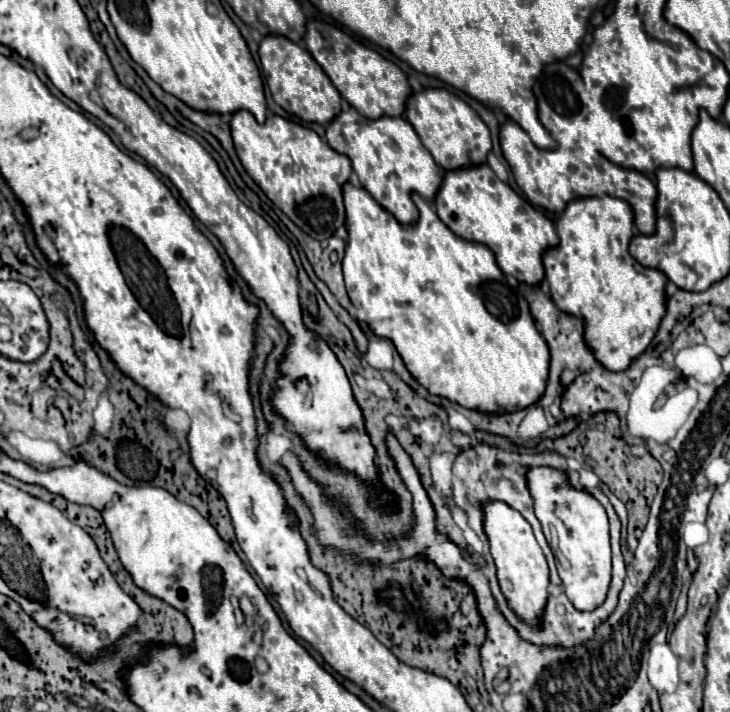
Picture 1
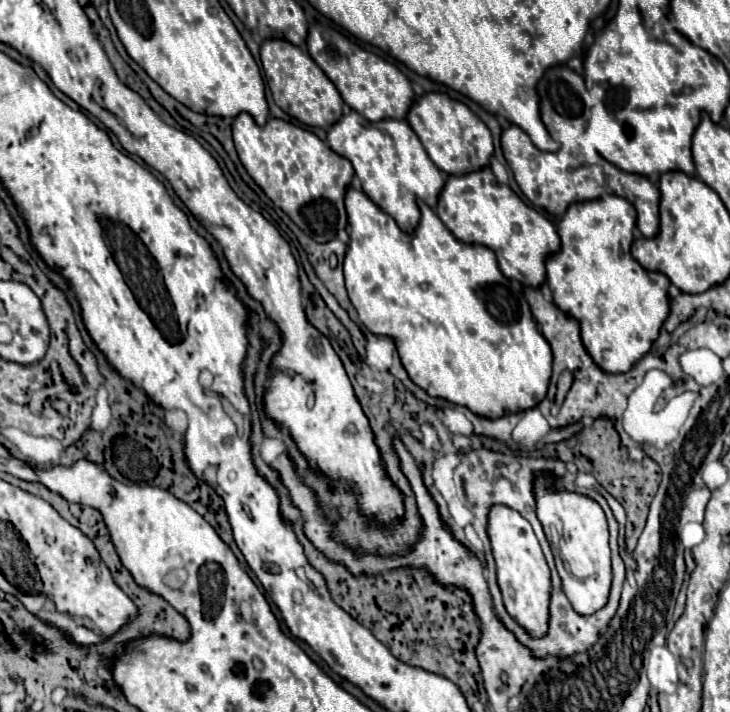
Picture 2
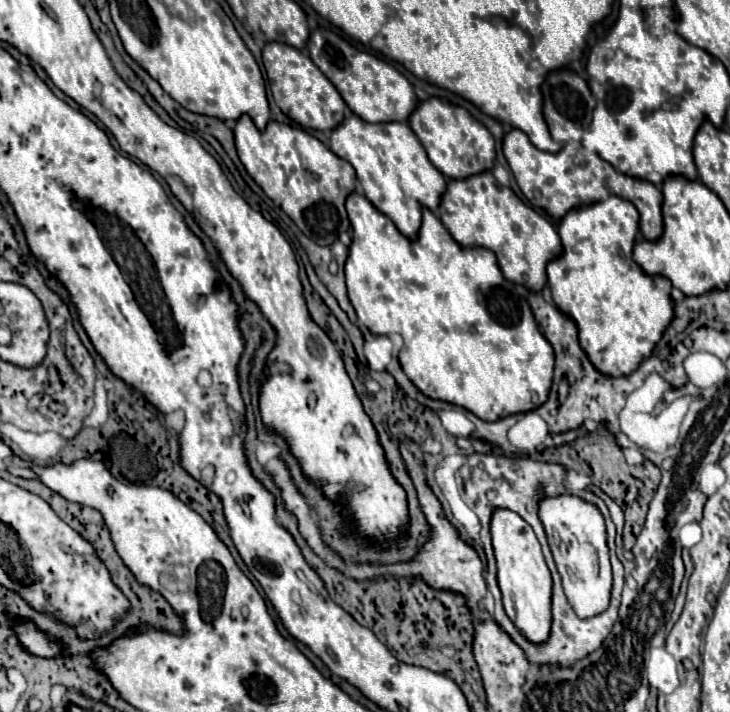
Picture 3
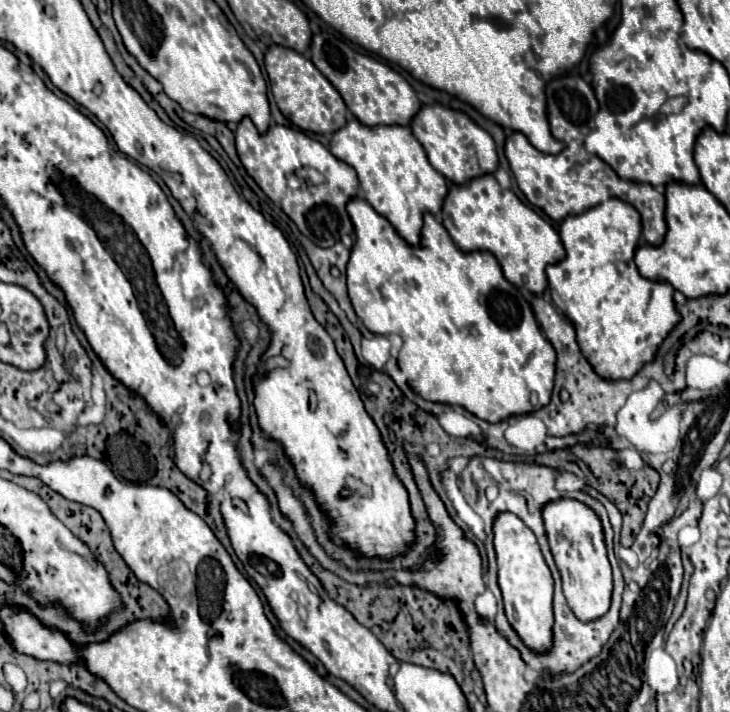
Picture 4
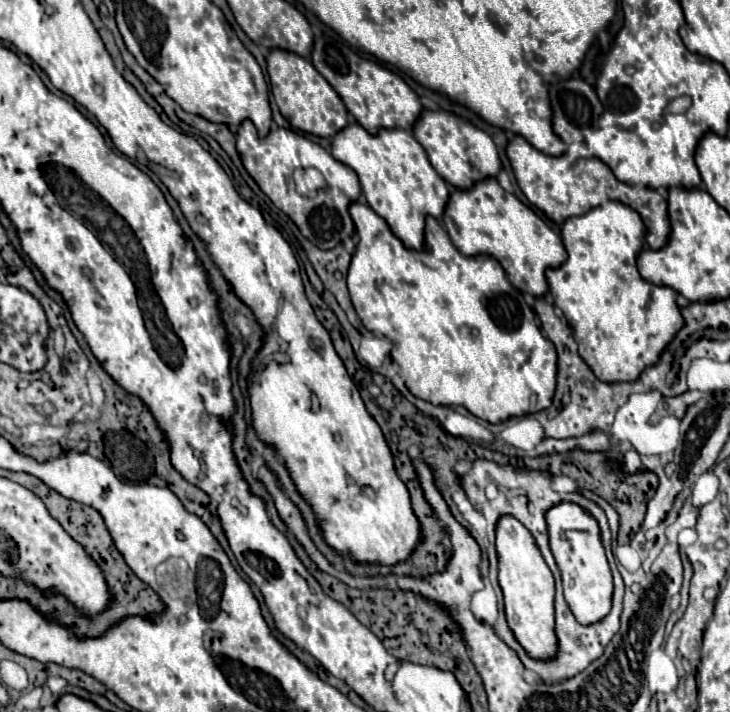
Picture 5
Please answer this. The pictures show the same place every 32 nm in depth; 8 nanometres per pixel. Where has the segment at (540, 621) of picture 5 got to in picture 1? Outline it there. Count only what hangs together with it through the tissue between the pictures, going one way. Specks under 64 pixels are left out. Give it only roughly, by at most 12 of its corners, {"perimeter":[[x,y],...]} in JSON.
{"perimeter":[[486,500],[484,534],[500,588],[522,620],[538,624],[548,564],[530,524]]}

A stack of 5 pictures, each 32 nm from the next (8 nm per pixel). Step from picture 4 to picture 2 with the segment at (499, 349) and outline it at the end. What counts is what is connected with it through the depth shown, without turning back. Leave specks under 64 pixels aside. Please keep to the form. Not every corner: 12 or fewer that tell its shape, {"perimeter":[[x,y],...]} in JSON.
{"perimeter":[[346,190],[344,278],[430,396],[538,406],[552,352],[490,248]]}

